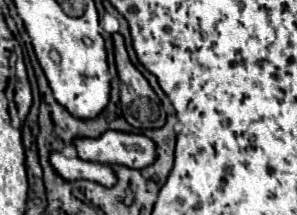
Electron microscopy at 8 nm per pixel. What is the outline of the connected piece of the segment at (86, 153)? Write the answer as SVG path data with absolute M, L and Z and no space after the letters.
M108 130L98 138L74 138L78 158L100 164L120 164L130 168L144 168L154 162L156 148L144 134L126 134Z

